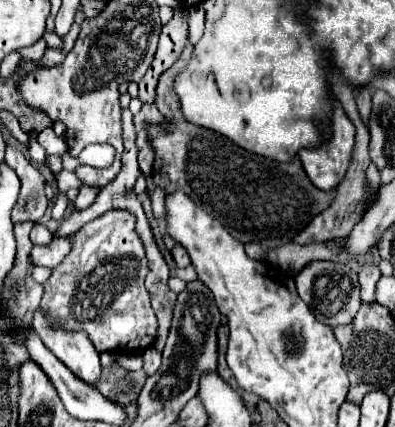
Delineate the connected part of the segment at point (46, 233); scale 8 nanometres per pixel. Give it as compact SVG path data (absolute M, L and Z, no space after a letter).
M35 223L33 231L31 231L31 241L33 241L35 245L49 245L49 243L53 241L53 237L51 237L51 231L49 231L45 225Z

